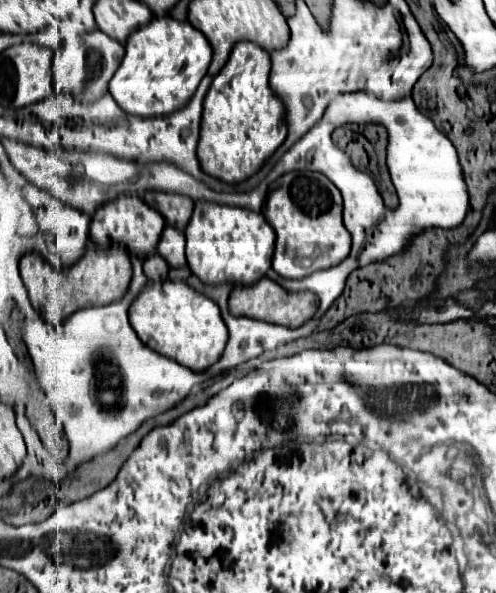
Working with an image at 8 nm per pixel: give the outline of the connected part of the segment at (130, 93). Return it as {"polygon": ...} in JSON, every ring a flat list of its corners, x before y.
{"polygon":[[154,18,130,34,126,56,110,80,110,94,116,104,132,116,166,116,188,104,204,78,210,60,210,42,192,24,178,22,174,18]]}

